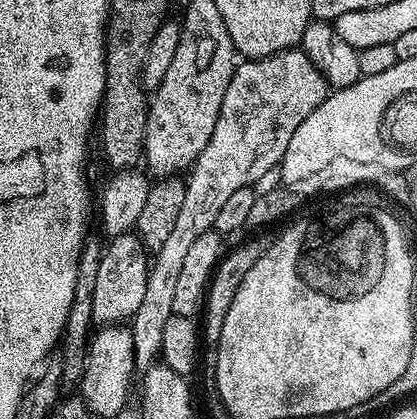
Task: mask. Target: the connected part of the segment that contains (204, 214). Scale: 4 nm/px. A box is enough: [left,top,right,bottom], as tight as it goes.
[130,48,330,368]

